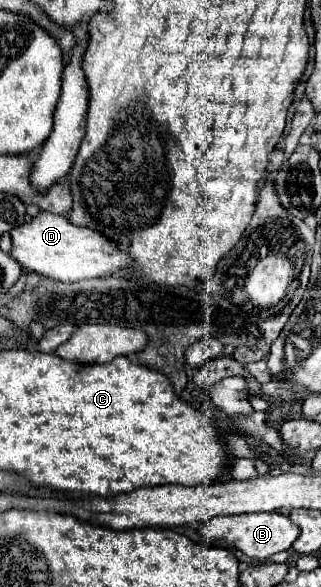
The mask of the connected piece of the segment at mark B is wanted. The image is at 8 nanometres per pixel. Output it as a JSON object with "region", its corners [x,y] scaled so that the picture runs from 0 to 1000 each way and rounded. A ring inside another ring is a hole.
{"region":[[[847,871],[847,874],[760,874],[760,877],[717,877],[717,881],[667,881],[623,898],[623,908],[642,918],[710,922],[710,928],[748,935],[766,949],[835,952],[866,939],[903,935],[935,901],[885,874]]]}

